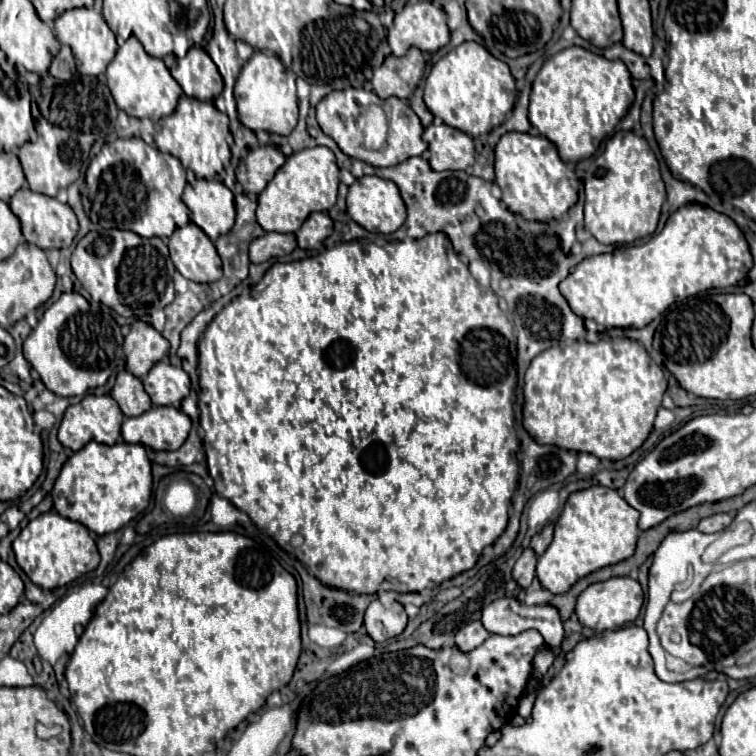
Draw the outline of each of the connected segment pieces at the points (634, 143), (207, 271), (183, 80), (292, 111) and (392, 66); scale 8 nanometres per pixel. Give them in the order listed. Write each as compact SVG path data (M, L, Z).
M617 131L605 151L587 169L585 179L585 229L601 243L633 243L657 229L661 205L665 201L665 185L659 173L659 161L645 137L633 131Z
M195 225L179 227L169 237L169 253L177 271L197 283L213 283L221 279L221 257L213 241Z
M191 47L189 53L171 67L171 75L188 97L211 101L223 91L223 79L217 65L201 47Z
M255 51L253 57L243 65L241 75L235 83L235 99L239 119L251 131L267 131L277 135L289 135L297 125L297 95L295 95L295 73L287 69L281 59L273 53Z
M411 47L405 57L389 55L379 69L373 73L373 91L387 99L391 95L407 101L415 87L422 80L425 70L425 59L417 47Z

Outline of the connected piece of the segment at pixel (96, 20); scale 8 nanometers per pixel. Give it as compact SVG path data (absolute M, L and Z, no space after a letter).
M71 9L71 11L65 11L55 21L55 37L59 39L61 45L69 45L73 49L73 55L75 55L75 61L77 61L77 69L83 75L105 73L107 65L111 63L111 59L115 57L115 51L117 51L117 43L115 43L113 31L105 23L103 15L95 13L93 9Z

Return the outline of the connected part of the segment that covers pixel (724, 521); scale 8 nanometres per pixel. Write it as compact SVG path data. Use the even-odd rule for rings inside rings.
M717 513L717 515L701 519L701 523L697 525L697 529L705 531L705 533L717 533L717 531L723 531L731 523L731 519L733 517L729 513Z

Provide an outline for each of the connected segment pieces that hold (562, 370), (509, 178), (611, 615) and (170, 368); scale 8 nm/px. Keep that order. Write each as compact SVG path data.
M637 341L559 343L541 351L525 373L523 427L537 443L585 451L599 459L625 459L649 437L665 389L661 367Z
M505 133L495 147L495 183L501 189L501 201L509 207L509 211L525 217L527 221L549 221L561 219L578 200L580 181L575 175L575 165L565 163L559 157L555 145L545 137L533 137L529 133Z
M613 577L613 579L601 581L601 583L589 585L577 597L575 613L577 613L583 627L589 627L595 633L601 633L607 629L623 627L629 621L635 621L641 611L641 605L643 605L643 589L641 589L639 581L635 581L631 577Z
M167 361L155 363L149 375L143 379L145 391L149 393L153 405L171 405L177 407L189 395L189 375Z

